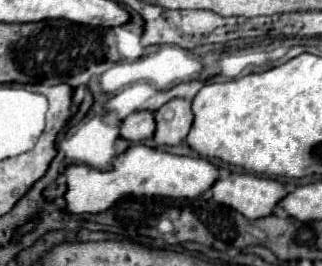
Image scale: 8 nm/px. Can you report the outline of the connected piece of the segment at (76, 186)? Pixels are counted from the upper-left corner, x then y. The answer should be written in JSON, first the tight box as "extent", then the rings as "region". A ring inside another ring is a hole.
{"extent":[62,144,218,214],"region":[[[134,144],[118,156],[116,164],[110,170],[96,170],[92,166],[84,166],[84,164],[70,164],[70,166],[64,168],[62,178],[64,178],[62,188],[66,186],[66,192],[62,196],[64,202],[66,202],[66,212],[70,212],[70,214],[102,214],[114,202],[118,202],[122,196],[130,196],[130,194],[166,196],[166,198],[196,198],[198,194],[206,192],[218,180],[218,168],[204,158],[174,156],[174,154],[168,154],[168,152],[162,152],[162,150],[148,148],[144,144]]]}

